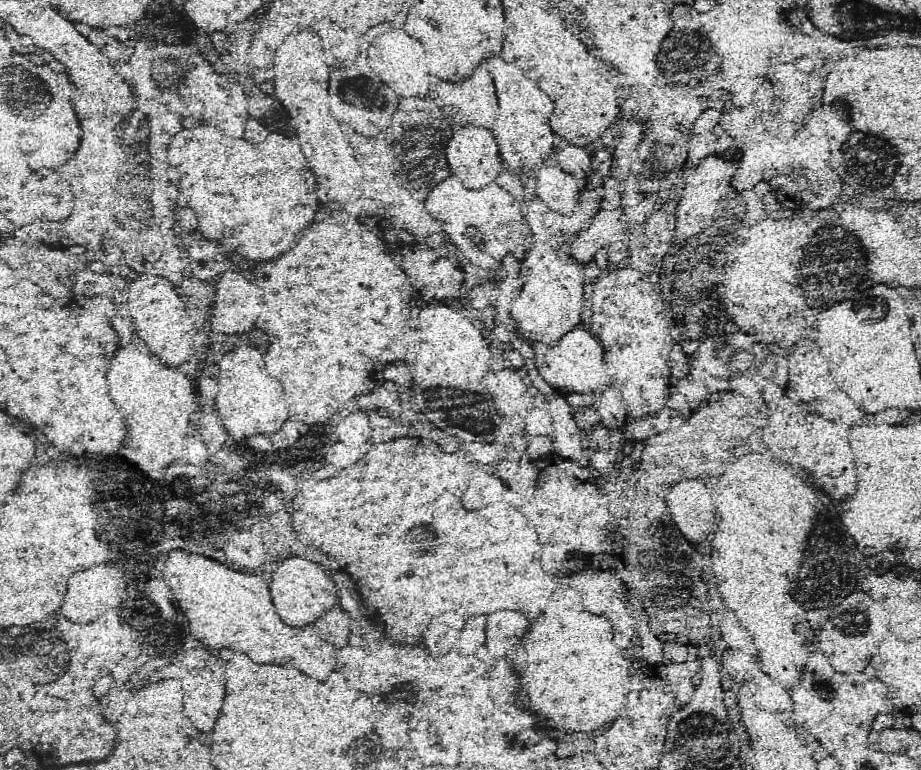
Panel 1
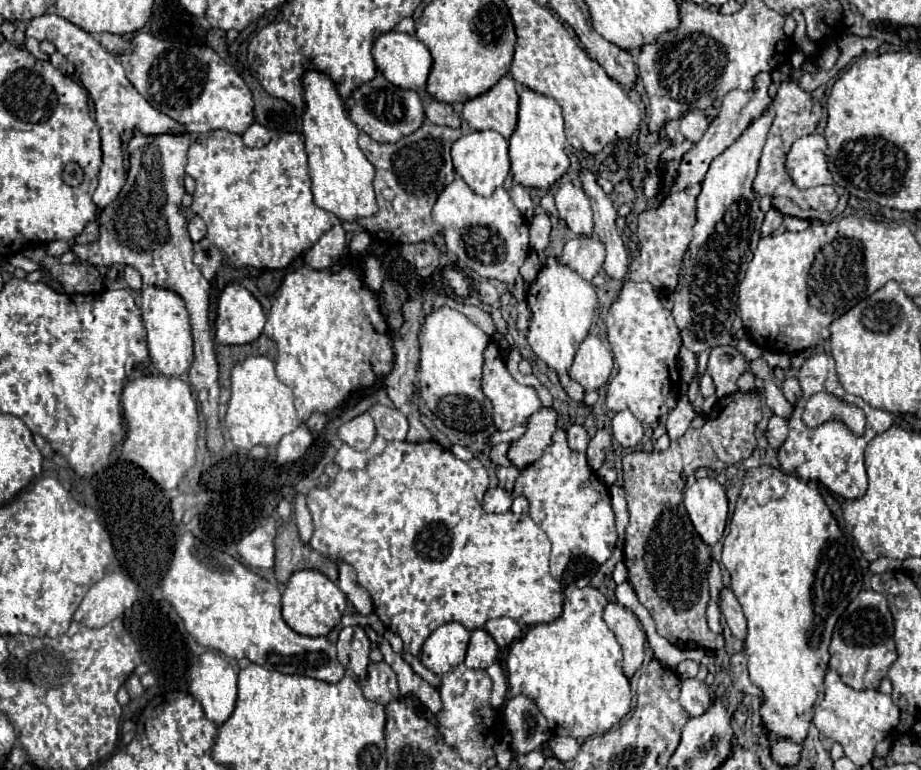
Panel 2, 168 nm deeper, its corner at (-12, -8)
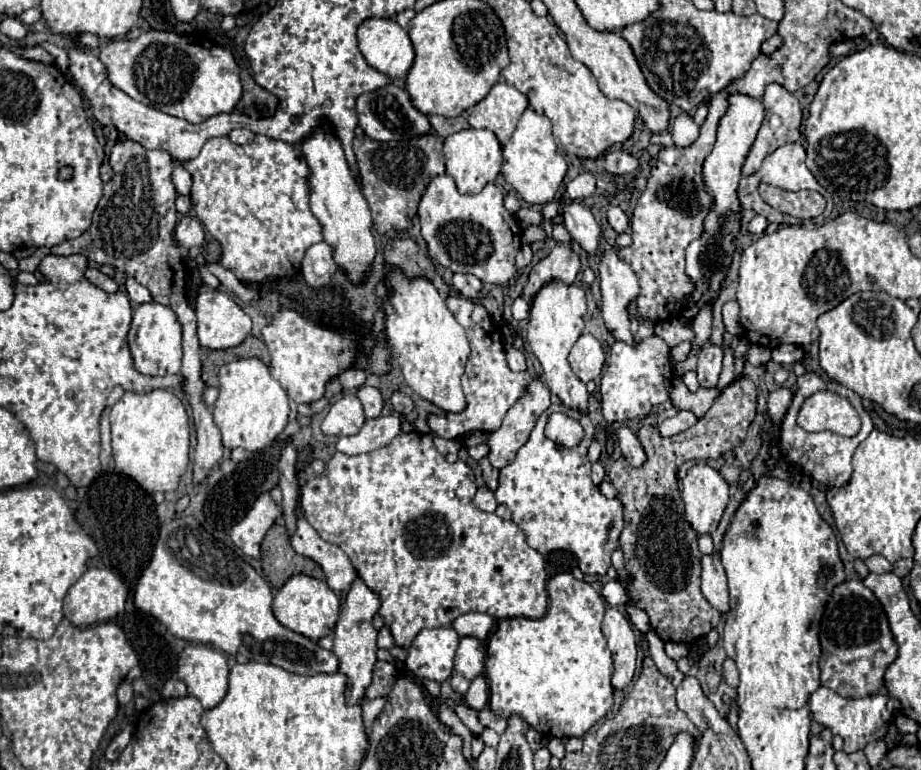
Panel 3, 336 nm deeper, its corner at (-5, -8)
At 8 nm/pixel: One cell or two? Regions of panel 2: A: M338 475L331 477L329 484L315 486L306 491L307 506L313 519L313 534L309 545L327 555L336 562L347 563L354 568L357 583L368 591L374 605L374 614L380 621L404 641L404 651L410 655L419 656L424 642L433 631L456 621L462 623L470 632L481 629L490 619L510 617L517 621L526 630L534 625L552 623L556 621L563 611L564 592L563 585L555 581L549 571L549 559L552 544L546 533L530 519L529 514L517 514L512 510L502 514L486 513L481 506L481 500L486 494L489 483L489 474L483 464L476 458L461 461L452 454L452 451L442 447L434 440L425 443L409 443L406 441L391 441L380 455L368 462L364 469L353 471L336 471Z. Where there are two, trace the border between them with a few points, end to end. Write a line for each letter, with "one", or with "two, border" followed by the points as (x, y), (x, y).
A: one

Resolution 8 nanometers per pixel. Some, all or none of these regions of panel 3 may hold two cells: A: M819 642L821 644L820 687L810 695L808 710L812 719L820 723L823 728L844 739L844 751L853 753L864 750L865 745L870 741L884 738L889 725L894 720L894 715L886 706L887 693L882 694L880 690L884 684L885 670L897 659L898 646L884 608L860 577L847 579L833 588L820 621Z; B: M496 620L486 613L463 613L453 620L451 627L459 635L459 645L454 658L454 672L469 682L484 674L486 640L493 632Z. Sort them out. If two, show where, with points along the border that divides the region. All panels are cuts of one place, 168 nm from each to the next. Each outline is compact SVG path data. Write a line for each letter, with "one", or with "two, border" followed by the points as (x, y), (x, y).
A: two, border (820, 686), (826, 686), (849, 698), (880, 693)
B: two, border (460, 638), (463, 636), (475, 636), (485, 642)

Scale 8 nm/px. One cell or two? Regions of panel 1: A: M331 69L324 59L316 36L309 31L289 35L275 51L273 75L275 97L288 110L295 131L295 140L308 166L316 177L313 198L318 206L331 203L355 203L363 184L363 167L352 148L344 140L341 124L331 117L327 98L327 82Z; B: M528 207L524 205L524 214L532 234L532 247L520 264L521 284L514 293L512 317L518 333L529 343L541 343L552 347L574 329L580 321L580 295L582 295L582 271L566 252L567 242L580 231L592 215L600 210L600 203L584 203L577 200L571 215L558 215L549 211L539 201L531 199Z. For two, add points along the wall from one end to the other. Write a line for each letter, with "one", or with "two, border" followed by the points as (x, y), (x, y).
A: one
B: one

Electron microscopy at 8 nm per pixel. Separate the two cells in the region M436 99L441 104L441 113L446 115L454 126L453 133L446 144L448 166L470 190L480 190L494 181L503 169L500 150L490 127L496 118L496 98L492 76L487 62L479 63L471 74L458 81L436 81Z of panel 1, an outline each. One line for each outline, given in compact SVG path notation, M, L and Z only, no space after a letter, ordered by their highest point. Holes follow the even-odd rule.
M487 62L479 63L471 74L458 81L436 81L434 88L436 99L441 104L441 113L446 115L454 127L463 125L481 125L491 127L496 118L496 98L492 76L489 73Z
M481 125L454 127L446 144L446 159L453 175L470 190L483 189L488 183L494 181L503 169L497 141L490 128Z

